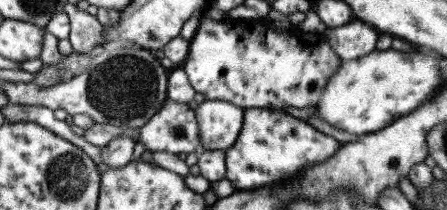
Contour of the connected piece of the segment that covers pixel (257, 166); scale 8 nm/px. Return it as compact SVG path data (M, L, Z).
M261 108L243 110L242 125L233 145L225 155L225 179L233 185L233 192L261 187L274 187L301 173L305 167L323 163L335 155L342 143L329 135L323 135L285 111Z

